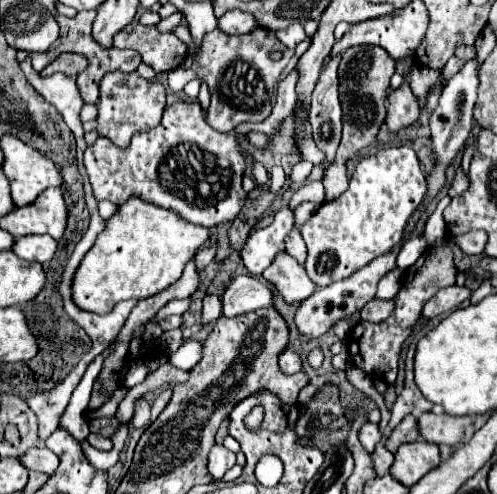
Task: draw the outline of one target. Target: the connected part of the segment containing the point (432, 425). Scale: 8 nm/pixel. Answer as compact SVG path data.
M424 412L418 418L420 436L426 442L432 442L432 444L456 446L456 444L460 444L462 436L464 436L464 430L468 426L472 426L470 416L450 416L450 414Z

